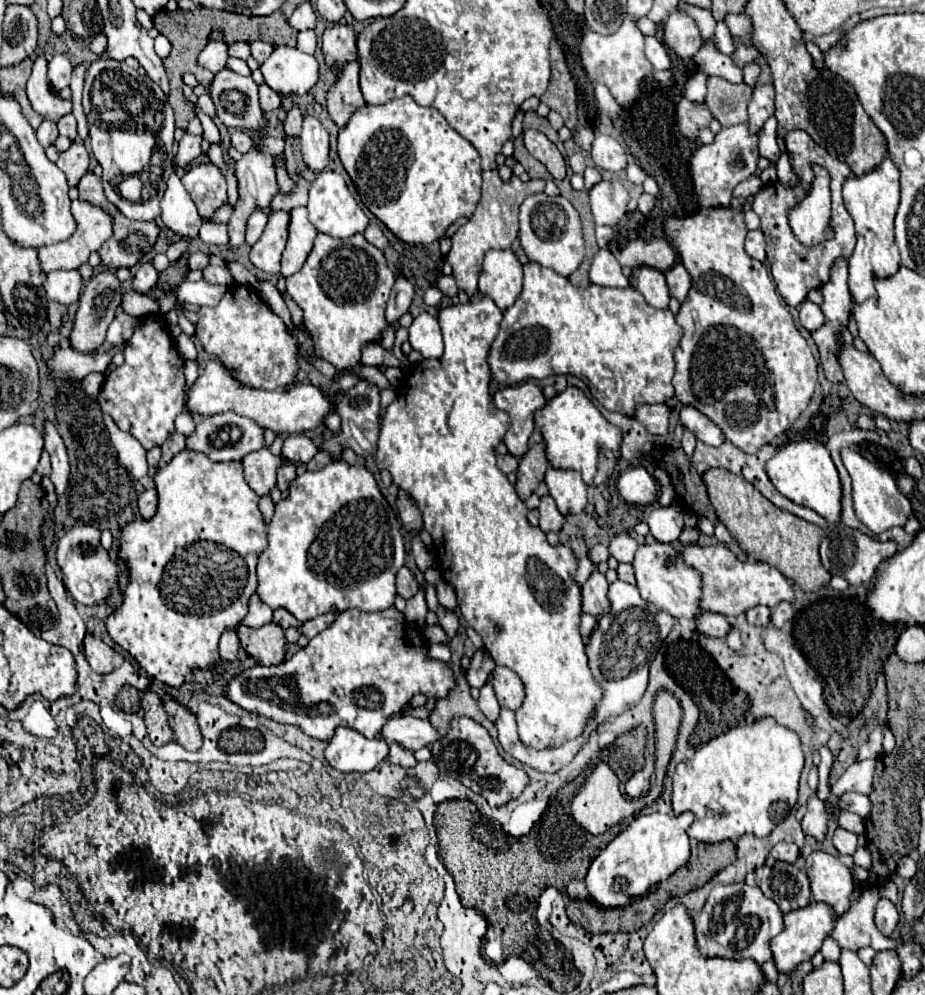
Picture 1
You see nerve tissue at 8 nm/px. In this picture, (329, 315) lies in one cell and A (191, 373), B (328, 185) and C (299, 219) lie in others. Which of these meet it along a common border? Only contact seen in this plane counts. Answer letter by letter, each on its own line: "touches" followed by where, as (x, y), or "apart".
A: apart
B: touches (339, 238)
C: touches (306, 257)

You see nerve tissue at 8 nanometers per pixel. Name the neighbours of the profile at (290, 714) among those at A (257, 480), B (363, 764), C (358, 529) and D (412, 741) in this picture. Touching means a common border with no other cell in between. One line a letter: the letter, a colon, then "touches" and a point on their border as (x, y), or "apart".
A: apart
B: touches (354, 730)
C: touches (365, 611)
D: touches (384, 725)

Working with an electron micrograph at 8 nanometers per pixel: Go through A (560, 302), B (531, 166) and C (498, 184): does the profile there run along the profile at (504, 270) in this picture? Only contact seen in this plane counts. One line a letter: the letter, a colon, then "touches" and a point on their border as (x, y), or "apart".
A: touches (520, 290)
B: apart
C: touches (482, 263)

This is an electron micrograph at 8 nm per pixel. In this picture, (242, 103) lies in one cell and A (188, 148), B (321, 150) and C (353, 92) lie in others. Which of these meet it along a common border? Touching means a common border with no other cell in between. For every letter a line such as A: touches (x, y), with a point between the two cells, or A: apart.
A: apart
B: apart
C: apart

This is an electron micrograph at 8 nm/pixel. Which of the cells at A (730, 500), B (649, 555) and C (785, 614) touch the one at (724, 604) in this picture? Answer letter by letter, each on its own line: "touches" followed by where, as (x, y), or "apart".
A: touches (774, 568)
B: touches (694, 570)
C: touches (781, 602)

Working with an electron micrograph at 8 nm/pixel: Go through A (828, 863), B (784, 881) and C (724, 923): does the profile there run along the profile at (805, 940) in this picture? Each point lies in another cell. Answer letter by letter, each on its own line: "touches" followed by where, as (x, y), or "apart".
A: touches (825, 903)
B: touches (798, 908)
C: touches (775, 936)

